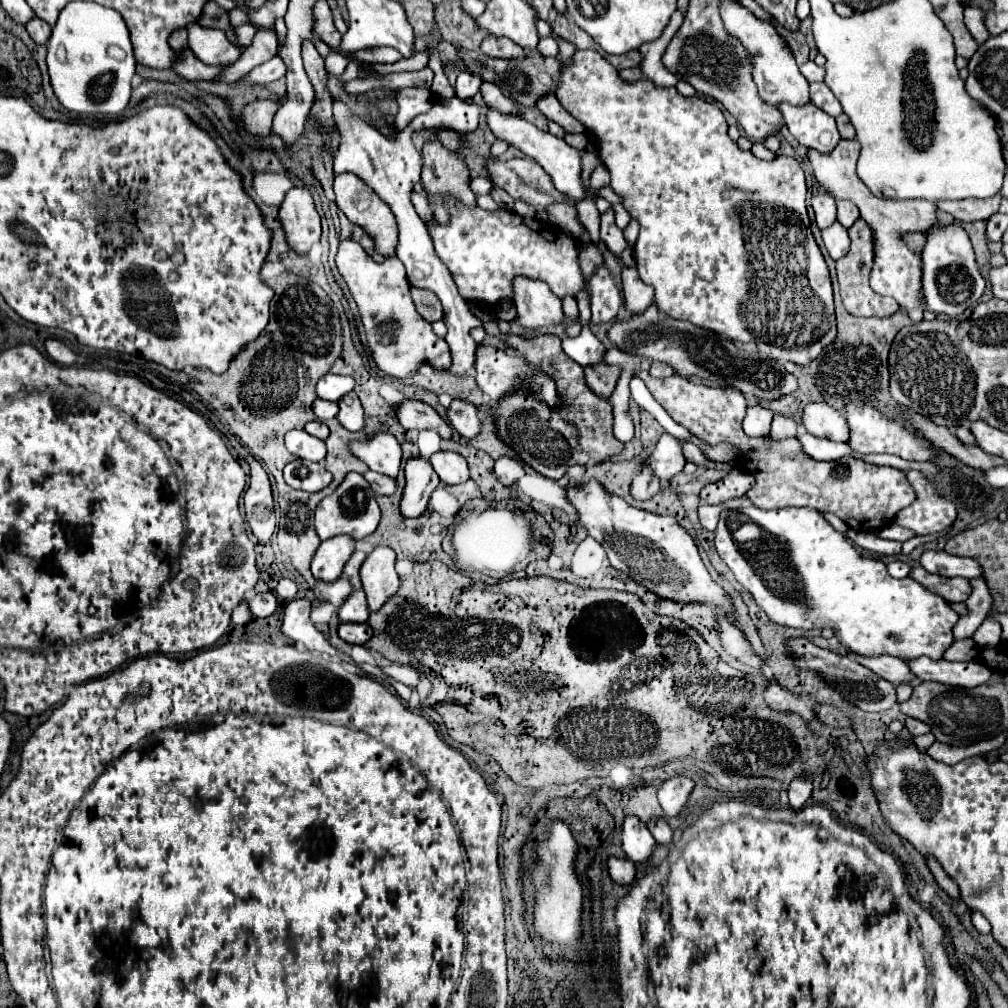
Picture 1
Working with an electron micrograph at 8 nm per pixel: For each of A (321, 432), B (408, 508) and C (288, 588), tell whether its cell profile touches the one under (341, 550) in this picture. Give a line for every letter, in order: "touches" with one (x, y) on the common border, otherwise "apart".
A: apart
B: apart
C: apart

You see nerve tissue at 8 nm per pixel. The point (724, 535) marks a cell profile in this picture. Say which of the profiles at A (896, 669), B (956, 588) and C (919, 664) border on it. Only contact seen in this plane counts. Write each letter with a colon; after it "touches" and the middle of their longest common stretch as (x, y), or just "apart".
A: touches (880, 655)
B: touches (928, 589)
C: touches (926, 656)

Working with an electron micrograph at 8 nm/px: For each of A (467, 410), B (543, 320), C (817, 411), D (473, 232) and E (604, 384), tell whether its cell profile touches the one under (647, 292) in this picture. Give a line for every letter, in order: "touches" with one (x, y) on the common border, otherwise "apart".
A: apart
B: apart
C: apart
D: touches (624, 300)
E: apart

